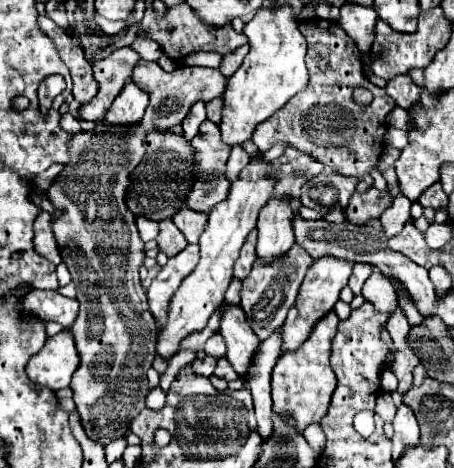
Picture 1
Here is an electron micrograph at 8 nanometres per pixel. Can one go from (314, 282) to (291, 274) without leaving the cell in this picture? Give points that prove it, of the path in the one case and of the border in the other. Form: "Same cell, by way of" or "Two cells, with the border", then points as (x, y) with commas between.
Two cells, with the border (283, 326), (290, 308), (295, 304), (299, 287), (302, 285), (313, 259)

